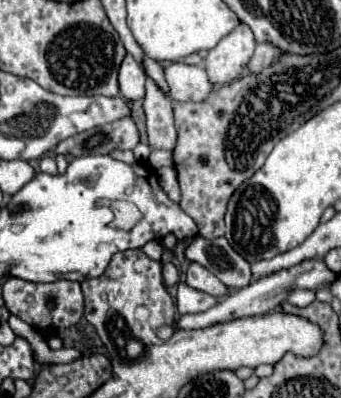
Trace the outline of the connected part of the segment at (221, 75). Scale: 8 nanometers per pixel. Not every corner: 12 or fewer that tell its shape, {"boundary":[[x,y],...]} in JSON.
{"boundary":[[239,23],[209,51],[205,69],[213,85],[239,79],[257,47]]}

